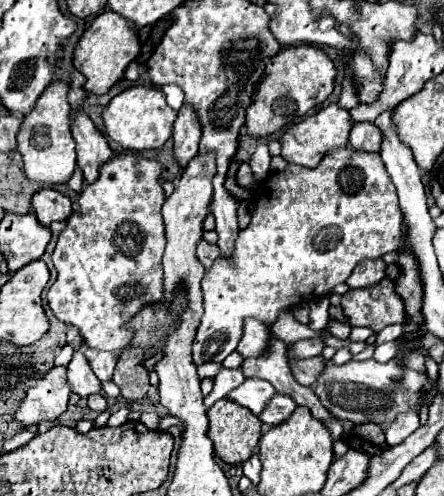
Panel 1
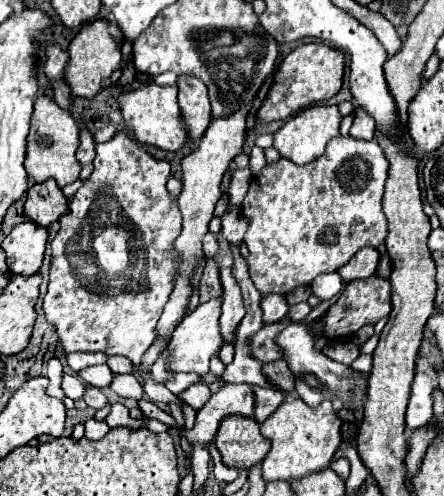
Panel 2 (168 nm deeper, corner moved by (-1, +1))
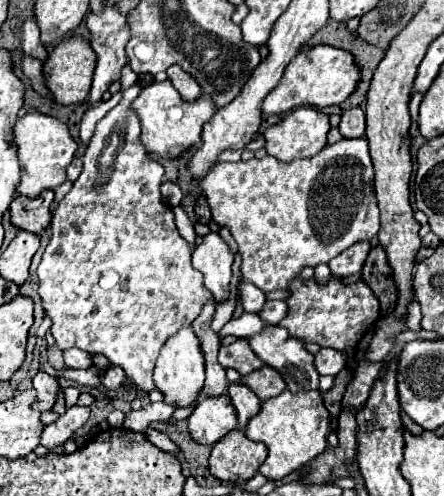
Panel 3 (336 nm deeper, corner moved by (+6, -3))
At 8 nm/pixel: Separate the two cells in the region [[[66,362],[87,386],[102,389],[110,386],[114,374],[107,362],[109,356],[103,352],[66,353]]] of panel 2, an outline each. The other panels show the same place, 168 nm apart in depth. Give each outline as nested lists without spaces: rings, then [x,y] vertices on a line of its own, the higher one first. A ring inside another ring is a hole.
[[[71,352],[65,355],[69,367],[76,373],[87,367],[105,364],[109,358],[103,352]]]
[[[106,363],[84,368],[77,372],[77,375],[85,382],[85,385],[98,389],[110,386],[114,377],[112,370]]]

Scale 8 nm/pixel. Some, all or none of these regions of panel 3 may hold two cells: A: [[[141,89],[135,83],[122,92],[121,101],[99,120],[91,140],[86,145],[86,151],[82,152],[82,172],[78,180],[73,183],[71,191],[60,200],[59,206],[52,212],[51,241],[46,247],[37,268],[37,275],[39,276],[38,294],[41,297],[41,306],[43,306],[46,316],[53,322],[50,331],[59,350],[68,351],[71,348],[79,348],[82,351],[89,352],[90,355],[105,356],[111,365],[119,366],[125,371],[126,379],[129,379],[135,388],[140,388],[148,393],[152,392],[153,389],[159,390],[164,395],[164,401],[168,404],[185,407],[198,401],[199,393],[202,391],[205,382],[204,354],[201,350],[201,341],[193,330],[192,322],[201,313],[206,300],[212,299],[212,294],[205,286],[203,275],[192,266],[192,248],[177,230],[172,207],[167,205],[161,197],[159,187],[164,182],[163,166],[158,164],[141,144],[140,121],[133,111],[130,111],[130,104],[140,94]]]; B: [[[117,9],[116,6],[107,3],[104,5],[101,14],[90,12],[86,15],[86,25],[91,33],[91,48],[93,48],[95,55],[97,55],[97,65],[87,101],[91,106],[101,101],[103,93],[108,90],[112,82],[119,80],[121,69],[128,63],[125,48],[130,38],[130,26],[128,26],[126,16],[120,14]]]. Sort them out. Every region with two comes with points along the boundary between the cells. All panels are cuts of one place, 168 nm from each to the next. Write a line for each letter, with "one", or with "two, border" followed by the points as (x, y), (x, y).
A: two, border (191, 325), (181, 327), (162, 345), (156, 357), (151, 375), (156, 388)
B: one

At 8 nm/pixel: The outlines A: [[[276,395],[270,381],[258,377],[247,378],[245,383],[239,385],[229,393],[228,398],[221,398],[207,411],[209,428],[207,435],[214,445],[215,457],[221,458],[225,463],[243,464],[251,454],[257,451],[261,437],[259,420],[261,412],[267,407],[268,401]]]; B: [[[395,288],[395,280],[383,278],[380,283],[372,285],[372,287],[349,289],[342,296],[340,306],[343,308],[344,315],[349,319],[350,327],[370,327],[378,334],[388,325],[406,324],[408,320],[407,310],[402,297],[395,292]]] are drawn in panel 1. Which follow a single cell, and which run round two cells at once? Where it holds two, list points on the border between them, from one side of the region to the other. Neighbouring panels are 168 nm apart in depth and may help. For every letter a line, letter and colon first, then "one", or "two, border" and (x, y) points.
A: two, border (227, 399), (232, 399), (243, 407), (250, 409), (257, 416)
B: one

